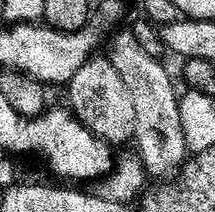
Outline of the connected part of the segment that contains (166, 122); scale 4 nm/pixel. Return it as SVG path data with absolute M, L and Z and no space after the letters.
M131 30L121 33L112 42L109 58L113 66L117 66L117 74L121 74L125 86L129 86L129 94L133 94L133 107L137 109L137 130L133 144L139 147L136 148L137 154L147 167L148 177L155 179L156 176L159 182L166 181L163 180L166 176L178 177L184 171L189 151L179 105L181 92L175 89L166 63L148 54Z

